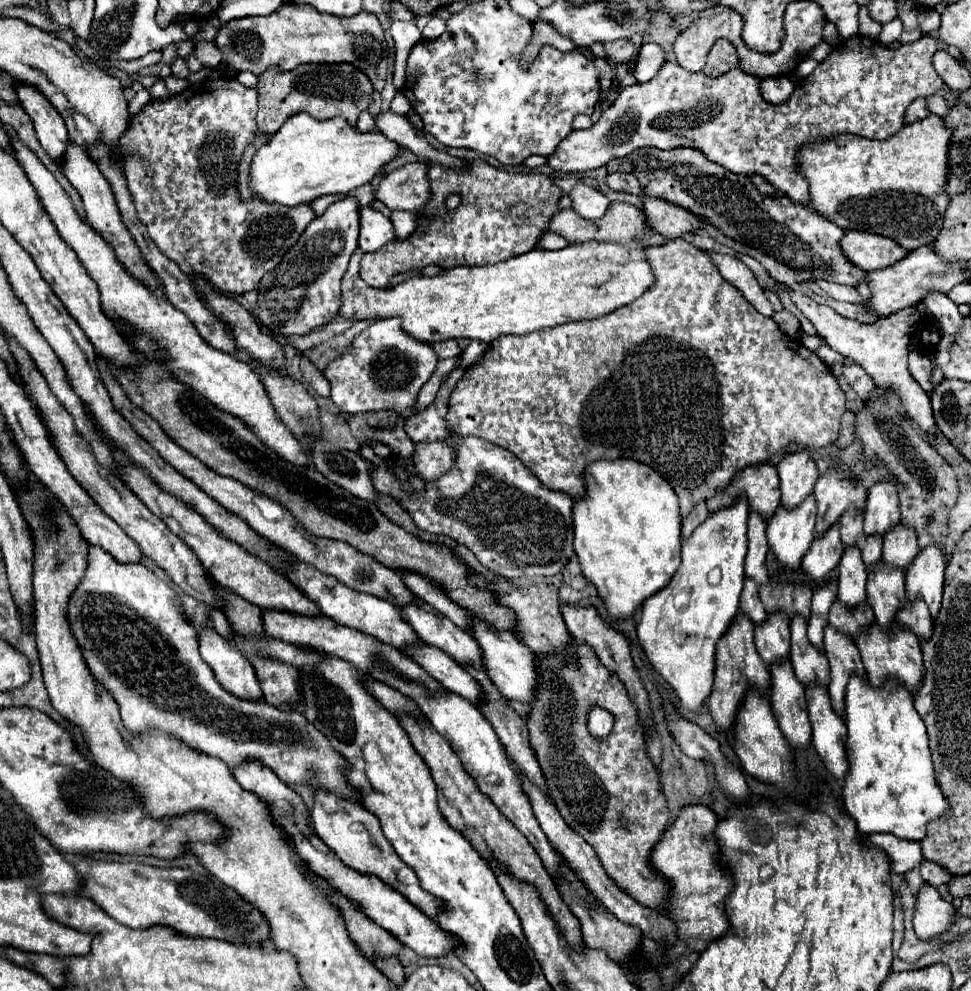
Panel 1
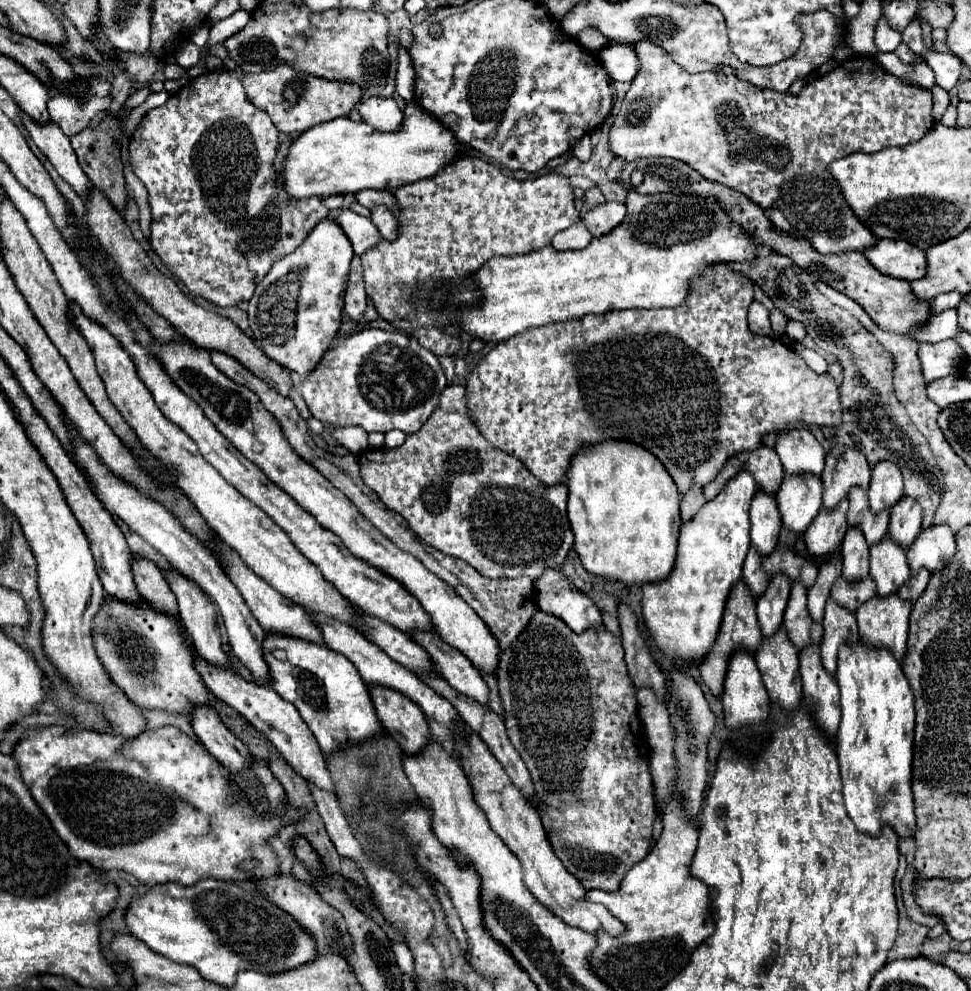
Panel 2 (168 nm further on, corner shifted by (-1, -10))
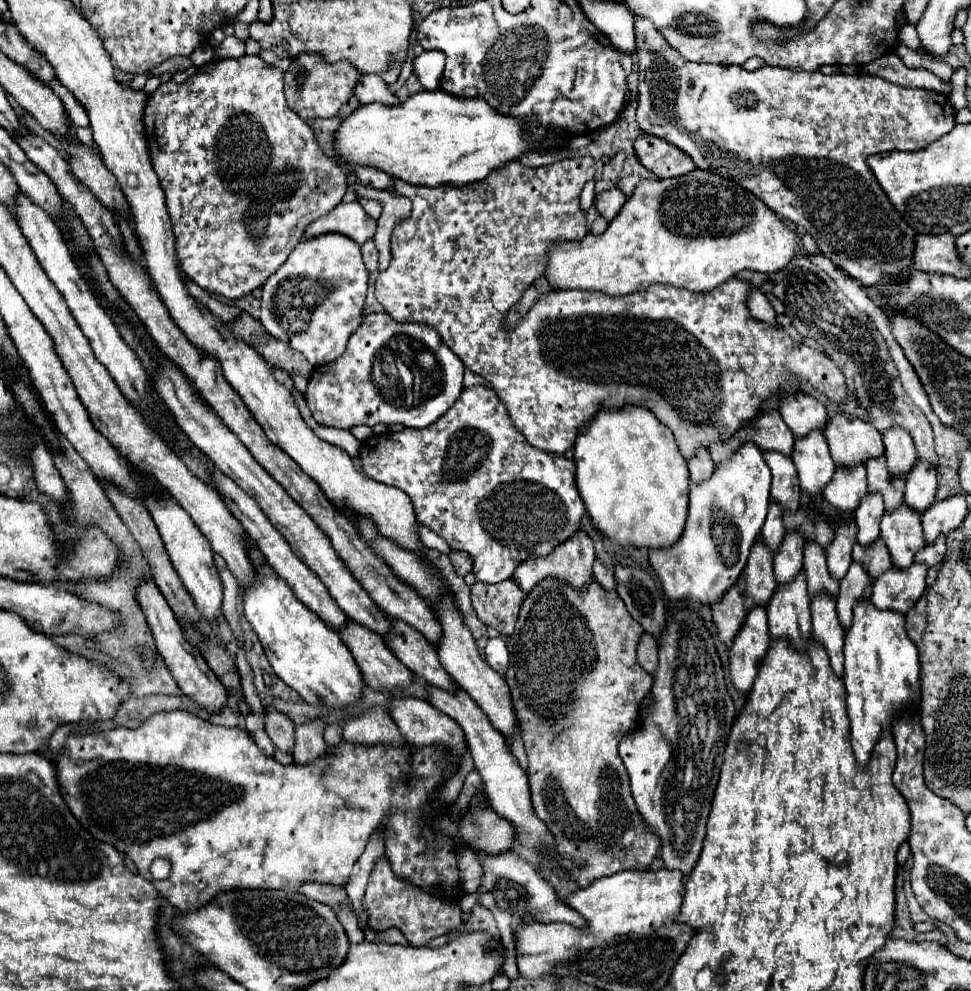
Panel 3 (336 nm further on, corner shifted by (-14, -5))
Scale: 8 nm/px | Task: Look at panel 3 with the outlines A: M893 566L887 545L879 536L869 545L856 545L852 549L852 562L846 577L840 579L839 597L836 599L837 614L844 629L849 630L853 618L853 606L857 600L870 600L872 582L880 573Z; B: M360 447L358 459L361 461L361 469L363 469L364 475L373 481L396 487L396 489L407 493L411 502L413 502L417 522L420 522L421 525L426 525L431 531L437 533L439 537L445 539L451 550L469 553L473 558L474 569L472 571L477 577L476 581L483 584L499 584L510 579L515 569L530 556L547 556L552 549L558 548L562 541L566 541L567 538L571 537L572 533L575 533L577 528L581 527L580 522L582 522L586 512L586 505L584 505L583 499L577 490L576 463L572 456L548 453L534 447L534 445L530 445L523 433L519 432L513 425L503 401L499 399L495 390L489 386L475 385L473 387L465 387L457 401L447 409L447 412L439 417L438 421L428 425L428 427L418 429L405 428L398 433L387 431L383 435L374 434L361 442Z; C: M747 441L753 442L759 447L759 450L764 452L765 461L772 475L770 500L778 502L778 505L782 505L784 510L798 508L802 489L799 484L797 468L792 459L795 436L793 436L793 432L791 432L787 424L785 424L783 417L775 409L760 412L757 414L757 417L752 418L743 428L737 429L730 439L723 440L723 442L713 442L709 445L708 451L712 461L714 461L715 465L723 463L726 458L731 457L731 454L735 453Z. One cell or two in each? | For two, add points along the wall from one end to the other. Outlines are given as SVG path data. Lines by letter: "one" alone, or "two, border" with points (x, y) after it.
A: two, border (852, 561), (856, 560), (862, 564), (868, 576), (873, 580)
B: one
C: two, border (764, 452), (773, 449), (791, 455)

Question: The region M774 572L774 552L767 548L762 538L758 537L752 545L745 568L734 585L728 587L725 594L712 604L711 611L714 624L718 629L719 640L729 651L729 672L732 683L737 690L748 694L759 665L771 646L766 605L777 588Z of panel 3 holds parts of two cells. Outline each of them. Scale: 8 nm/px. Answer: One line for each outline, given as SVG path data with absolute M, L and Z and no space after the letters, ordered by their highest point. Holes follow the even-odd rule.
M758 537L751 547L748 561L737 581L728 587L725 594L711 606L713 621L718 629L718 638L727 648L730 648L733 643L733 639L735 639L739 628L743 626L750 609L756 605L766 606L769 604L777 585L774 572L774 552L771 552L762 538Z
M756 605L747 613L730 646L729 672L737 690L749 693L771 641L766 606Z

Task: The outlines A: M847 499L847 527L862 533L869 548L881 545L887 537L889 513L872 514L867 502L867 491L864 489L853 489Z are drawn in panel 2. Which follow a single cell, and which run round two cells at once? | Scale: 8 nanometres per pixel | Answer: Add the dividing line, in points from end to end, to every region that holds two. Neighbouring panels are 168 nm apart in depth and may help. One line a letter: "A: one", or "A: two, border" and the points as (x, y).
A: one

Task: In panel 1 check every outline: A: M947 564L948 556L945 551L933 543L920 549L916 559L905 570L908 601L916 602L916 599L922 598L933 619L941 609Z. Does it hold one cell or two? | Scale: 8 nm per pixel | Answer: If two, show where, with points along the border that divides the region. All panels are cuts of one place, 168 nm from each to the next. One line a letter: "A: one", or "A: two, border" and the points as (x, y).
A: one

